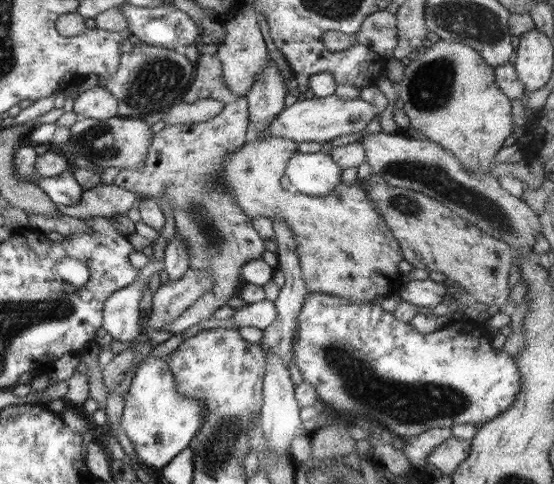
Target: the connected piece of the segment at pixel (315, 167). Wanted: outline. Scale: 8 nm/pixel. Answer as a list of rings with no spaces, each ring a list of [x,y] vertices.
[[[296,151],[287,162],[285,175],[295,192],[323,197],[340,184],[343,171],[325,152],[304,154]]]

